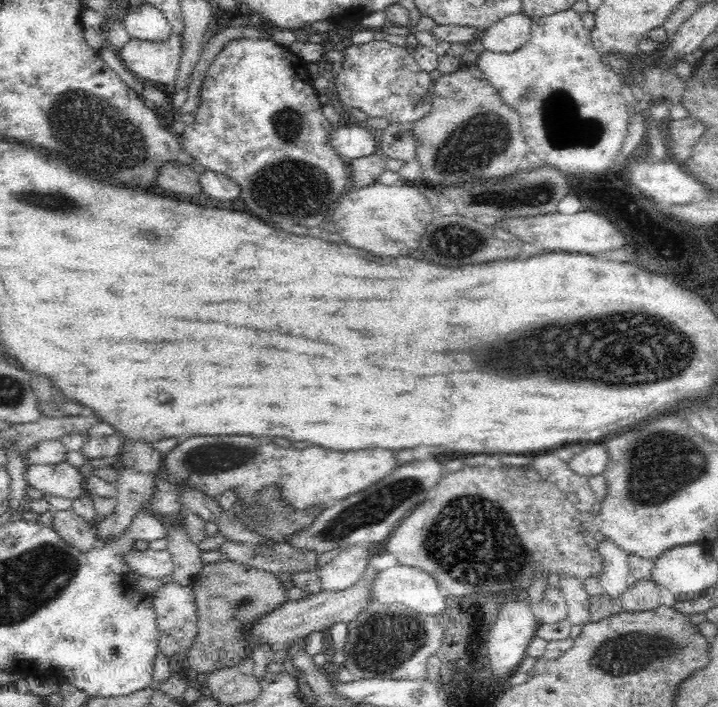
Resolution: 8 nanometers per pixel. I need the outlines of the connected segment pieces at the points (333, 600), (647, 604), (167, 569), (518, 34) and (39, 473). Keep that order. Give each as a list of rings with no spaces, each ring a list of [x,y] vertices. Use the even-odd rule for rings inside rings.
[[[368,564],[362,578],[346,590],[340,592],[322,591],[322,593],[302,598],[301,600],[288,600],[284,605],[264,618],[258,619],[258,622],[252,624],[250,634],[246,636],[246,641],[250,645],[269,644],[272,651],[289,649],[290,645],[295,642],[303,642],[305,638],[315,631],[322,631],[324,628],[330,628],[338,622],[346,624],[356,619],[361,610],[366,608],[374,599],[370,599],[371,584],[379,572],[372,569]]]
[[[651,578],[630,584],[620,596],[621,608],[624,612],[654,610],[665,604],[667,600],[666,592]]]
[[[134,546],[123,561],[128,565],[132,577],[146,576],[146,578],[161,579],[172,574],[174,570],[173,558],[167,549],[138,550]]]
[[[523,12],[504,16],[483,32],[480,42],[490,52],[510,54],[528,42],[532,21]]]
[[[66,462],[55,465],[28,464],[23,475],[27,484],[45,494],[70,498],[72,501],[82,495],[93,497],[87,488],[81,486],[86,477],[80,475],[78,467],[72,467]]]

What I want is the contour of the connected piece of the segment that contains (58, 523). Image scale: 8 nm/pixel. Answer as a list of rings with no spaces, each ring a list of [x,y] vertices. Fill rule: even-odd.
[[[72,509],[52,512],[51,525],[62,539],[78,550],[92,550],[99,545],[90,523]]]

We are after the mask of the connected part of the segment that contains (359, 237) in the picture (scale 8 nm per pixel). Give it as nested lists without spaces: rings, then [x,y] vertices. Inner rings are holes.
[[[401,181],[391,186],[377,183],[362,189],[349,188],[338,202],[331,221],[335,226],[335,232],[343,238],[343,244],[372,252],[376,256],[406,256],[420,246],[426,227],[432,222],[434,216],[428,201],[421,193],[418,183]]]

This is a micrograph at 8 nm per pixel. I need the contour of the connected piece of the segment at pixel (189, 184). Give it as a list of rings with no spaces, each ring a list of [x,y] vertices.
[[[180,162],[164,164],[157,170],[155,179],[156,185],[172,192],[173,196],[184,194],[186,197],[193,197],[204,192],[200,187],[198,172]]]

